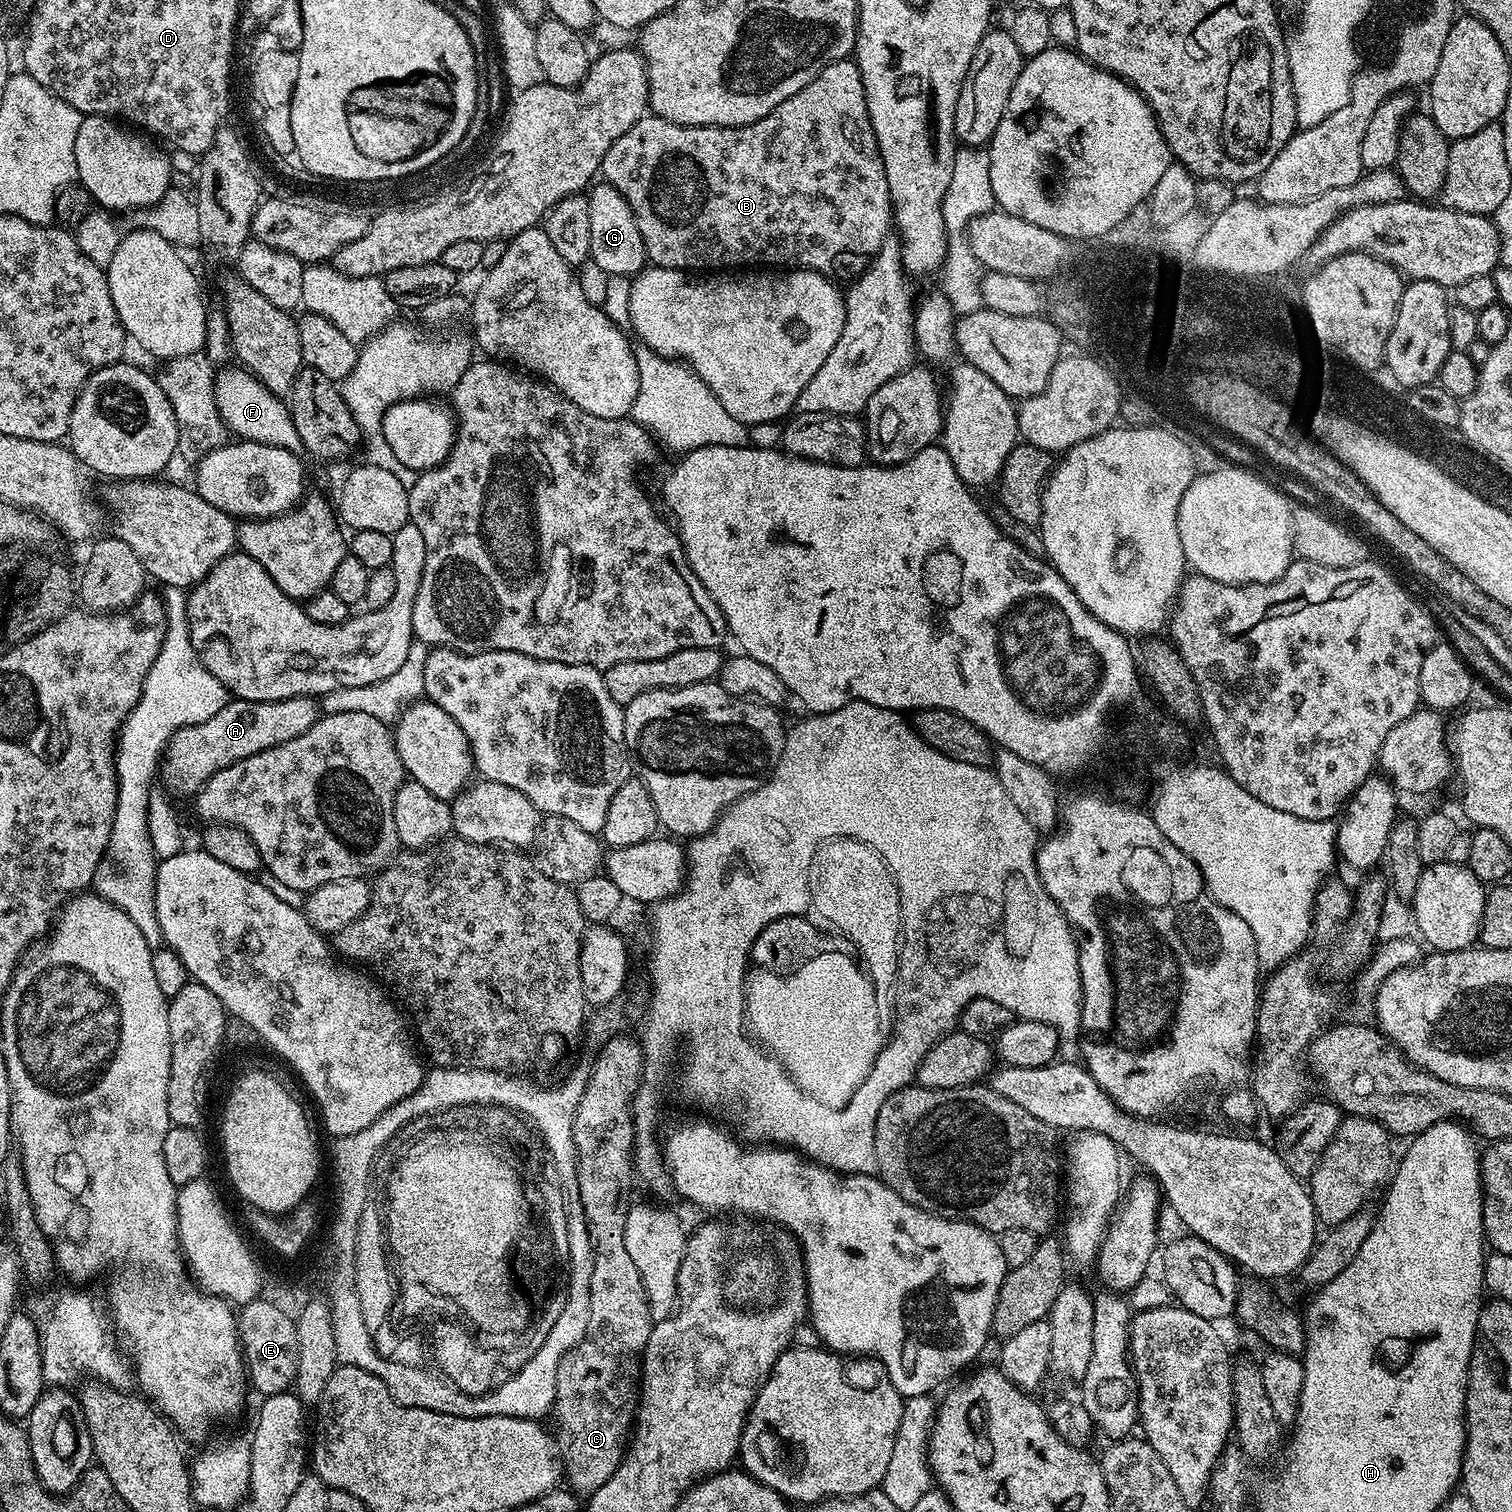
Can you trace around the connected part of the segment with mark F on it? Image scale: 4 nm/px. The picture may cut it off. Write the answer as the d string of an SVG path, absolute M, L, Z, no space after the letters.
M230 369L219 371L214 380L215 404L229 433L239 439L301 453L304 444L298 438L291 409L287 403L281 397L274 395L272 391L266 390L260 380L247 369Z

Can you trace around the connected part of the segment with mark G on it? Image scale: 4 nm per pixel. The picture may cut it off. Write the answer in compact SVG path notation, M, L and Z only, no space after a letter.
M607 182L593 183L586 195L590 206L590 260L611 278L635 276L646 267L648 255L634 218L634 210L630 210L630 202L626 202L620 191Z

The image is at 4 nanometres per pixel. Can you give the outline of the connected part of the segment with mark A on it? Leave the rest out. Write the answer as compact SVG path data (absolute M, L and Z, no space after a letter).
M299 696L298 698L286 698L285 700L275 700L274 702L254 702L253 700L238 700L235 698L229 699L226 706L222 706L222 710L218 710L218 714L214 714L214 718L206 718L206 722L198 722L197 724L188 724L185 728L177 730L166 745L166 755L162 760L162 776L164 772L163 787L169 793L177 792L180 796L188 796L188 798L195 797L196 793L200 791L200 787L213 776L218 770L222 770L226 766L234 766L234 762L242 762L242 758L250 758L254 754L262 754L262 750L270 750L274 746L282 746L286 742L290 742L294 738L298 738L302 734L306 734L306 730L310 730L310 726L314 726L314 722L319 720L322 713L319 703L313 697Z

